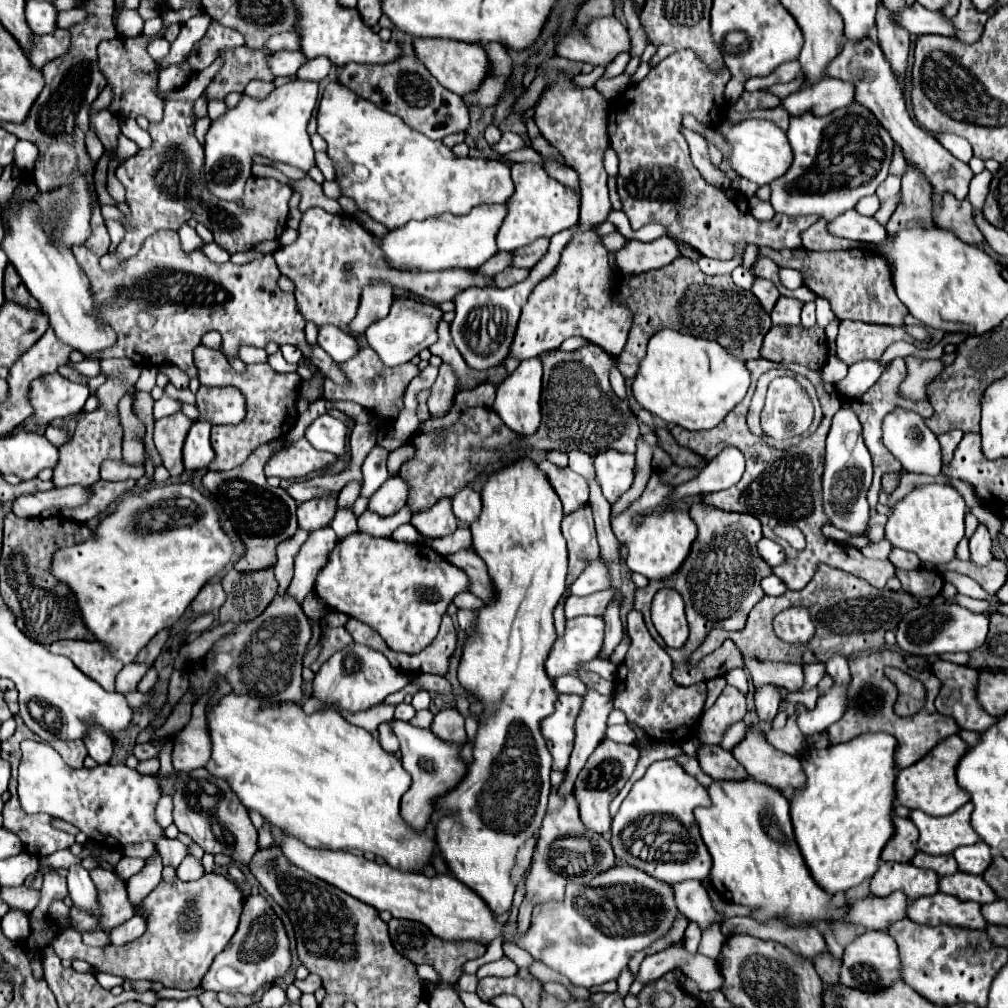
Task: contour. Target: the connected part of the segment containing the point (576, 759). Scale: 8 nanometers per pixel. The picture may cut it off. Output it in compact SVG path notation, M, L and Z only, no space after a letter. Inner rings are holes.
M588 690L588 694L584 696L582 712L578 714L578 720L576 720L574 750L570 756L570 764L566 768L566 780L560 788L562 794L572 792L574 778L578 776L578 772L582 770L582 766L586 764L586 760L594 752L594 748L602 742L604 732L606 732L606 720L608 720L608 714L612 712L612 708L614 708L612 698L604 698L594 690Z

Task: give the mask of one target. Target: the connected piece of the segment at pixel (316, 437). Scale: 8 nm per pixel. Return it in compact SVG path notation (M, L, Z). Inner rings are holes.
M324 414L320 418L316 418L308 430L306 430L306 440L312 442L312 446L316 450L324 450L336 456L346 456L348 448L346 448L346 426L344 422Z

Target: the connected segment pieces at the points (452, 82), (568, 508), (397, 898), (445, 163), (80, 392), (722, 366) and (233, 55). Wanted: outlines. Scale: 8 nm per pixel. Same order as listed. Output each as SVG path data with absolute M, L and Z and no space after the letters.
M416 38L414 50L424 62L424 66L430 70L430 74L450 92L456 94L470 94L482 86L486 80L486 74L490 74L490 58L482 46L466 46L466 42L446 42L444 38Z
M542 460L540 468L548 474L550 484L554 486L556 494L560 496L560 500L564 504L564 514L570 514L578 506L588 502L588 484L580 474L572 472L570 468L558 468L550 460Z
M278 830L280 840L276 846L282 850L286 860L304 872L340 888L342 892L374 906L378 912L388 910L394 918L406 918L414 922L422 922L438 934L438 938L448 940L476 940L476 942L492 942L496 936L504 936L504 940L514 938L514 926L498 924L490 914L488 906L480 896L476 896L470 888L466 888L454 876L424 876L414 872L400 872L390 868L388 864L376 864L366 860L364 856L354 856L346 850L322 850L310 848L296 836Z
M338 80L336 82L330 82L322 94L322 100L320 100L320 106L318 106L318 134L328 142L328 152L330 152L330 158L334 160L334 166L336 166L336 180L340 182L342 186L342 194L344 196L350 196L356 200L358 208L366 214L370 214L374 220L386 224L390 230L394 228L400 228L404 224L408 224L410 220L428 220L428 218L434 218L434 216L440 216L442 212L468 212L472 206L480 206L480 204L500 204L500 202L506 202L512 194L514 194L514 184L512 184L512 178L510 178L510 168L500 162L500 160L484 160L484 158L456 158L452 154L452 150L442 142L442 140L430 140L414 130L410 130L410 126L406 126L398 116L392 116L390 112L386 110L380 110L378 106L374 106L370 100L364 100L360 98L358 94L354 94L350 88L346 88L344 84L340 84Z
M58 372L46 374L30 384L30 404L34 408L34 424L48 426L56 418L66 418L84 408L86 398L90 396L84 384L74 384L62 378Z
M662 330L648 342L646 356L632 382L632 394L644 410L668 424L686 430L710 430L746 396L750 372L742 360L728 354L718 342Z
M240 46L234 50L226 50L220 56L226 60L226 64L206 88L208 100L224 100L224 96L230 92L242 94L250 80L274 80L266 66L268 54L264 54L262 50L246 50L246 46Z

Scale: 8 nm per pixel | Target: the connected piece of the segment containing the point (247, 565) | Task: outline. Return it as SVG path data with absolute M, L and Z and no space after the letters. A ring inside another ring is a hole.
M274 440L266 446L260 446L242 466L230 470L230 472L208 472L202 482L206 490L212 494L212 498L224 508L224 512L234 522L238 534L246 542L248 550L246 556L236 562L236 570L240 572L252 572L252 570L266 570L276 564L276 546L278 542L288 536L294 536L298 530L296 524L296 500L282 488L270 488L266 484L264 466L266 462L282 450L282 440Z

